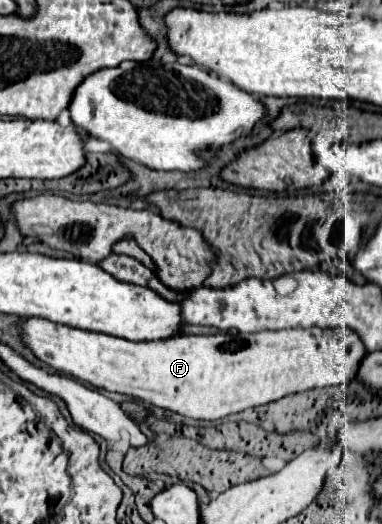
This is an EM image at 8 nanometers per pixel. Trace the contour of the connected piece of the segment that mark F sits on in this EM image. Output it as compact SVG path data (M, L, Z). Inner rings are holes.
M22 317L18 323L16 323L16 329L20 331L20 339L22 343L46 365L50 365L52 369L56 369L58 373L62 375L70 375L74 379L80 379L84 383L90 383L92 387L98 387L98 389L106 389L106 391L114 391L114 393L122 393L122 395L130 395L130 397L136 397L136 399L142 399L146 403L152 403L156 407L162 407L162 409L168 409L172 413L180 413L184 417L192 417L192 419L222 419L230 413L238 413L238 411L244 411L248 407L258 407L258 405L266 405L270 401L276 399L276 393L280 393L280 397L284 395L290 395L290 393L300 393L300 391L306 391L306 389L314 389L314 387L324 387L324 385L338 385L338 383L348 383L356 369L358 369L358 363L360 363L360 357L366 355L366 349L360 341L360 337L348 329L348 327L336 327L336 329L318 329L318 327L310 327L310 329L282 329L282 331L260 331L257 333L250 333L244 337L236 331L232 333L216 333L216 335L176 335L176 337L170 337L168 341L124 341L122 337L112 337L112 335L106 335L106 333L96 333L96 331L80 331L80 329L74 329L74 327L68 327L68 325L60 325L60 323L54 323L54 321L48 321L48 319L42 319L42 317Z

